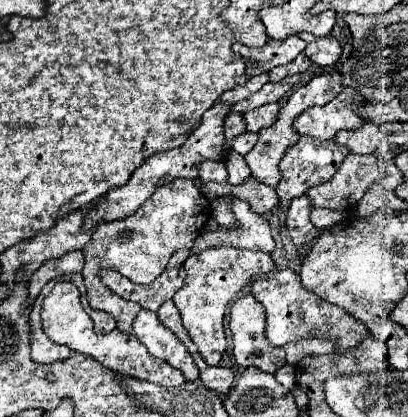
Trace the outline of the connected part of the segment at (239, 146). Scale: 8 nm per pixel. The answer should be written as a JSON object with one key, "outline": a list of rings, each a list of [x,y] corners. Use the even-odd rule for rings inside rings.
{"outline":[[[245,132],[237,136],[231,142],[231,149],[241,155],[247,155],[258,141],[258,135],[252,132]]]}

